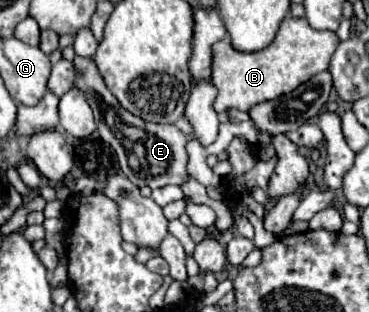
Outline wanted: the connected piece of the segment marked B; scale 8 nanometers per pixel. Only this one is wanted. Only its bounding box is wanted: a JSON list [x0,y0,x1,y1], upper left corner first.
[210,16,338,112]

